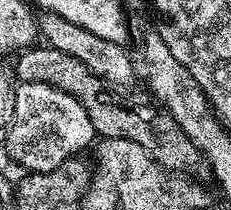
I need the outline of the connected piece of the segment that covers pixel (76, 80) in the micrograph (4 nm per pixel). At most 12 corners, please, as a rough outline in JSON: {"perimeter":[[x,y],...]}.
{"perimeter":[[17,55],[17,81],[84,106],[95,135],[132,140],[164,170],[193,175],[203,153],[165,109],[125,106],[76,56]]}

